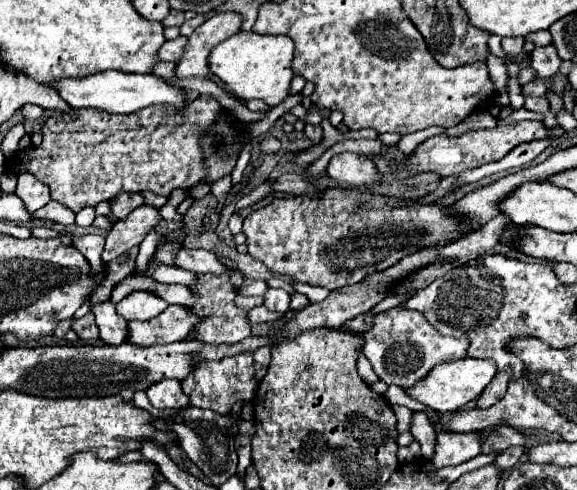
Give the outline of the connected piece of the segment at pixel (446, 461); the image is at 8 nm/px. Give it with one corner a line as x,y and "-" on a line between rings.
436,429
438,433
438,445
436,455
432,459
434,467
448,467
448,465
460,465
476,455
480,455
484,433
490,433
492,429
474,431
474,433
444,433

